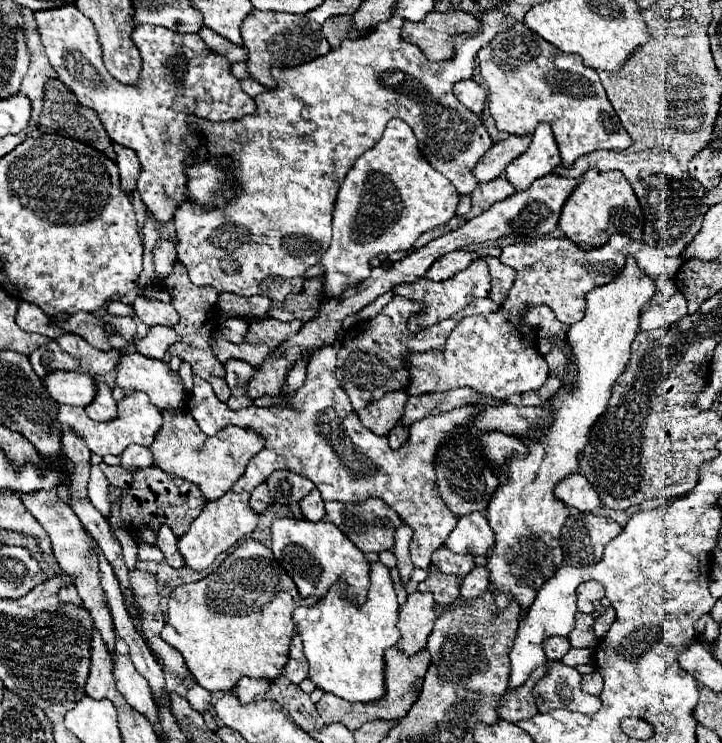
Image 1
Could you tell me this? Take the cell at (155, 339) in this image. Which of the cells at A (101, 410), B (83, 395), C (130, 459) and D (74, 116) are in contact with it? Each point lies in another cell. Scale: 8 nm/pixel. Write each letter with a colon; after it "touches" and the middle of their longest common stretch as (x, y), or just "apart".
A: apart
B: apart
C: apart
D: apart

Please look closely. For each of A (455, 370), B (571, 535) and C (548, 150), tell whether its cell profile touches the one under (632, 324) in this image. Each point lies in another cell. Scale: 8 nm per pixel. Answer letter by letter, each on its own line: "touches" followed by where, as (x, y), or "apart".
A: touches (610, 281)
B: touches (559, 538)
C: apart

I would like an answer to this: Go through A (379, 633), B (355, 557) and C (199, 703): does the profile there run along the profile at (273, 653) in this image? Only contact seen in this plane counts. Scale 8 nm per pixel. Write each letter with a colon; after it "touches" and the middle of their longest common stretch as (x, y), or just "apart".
A: touches (297, 608)
B: touches (290, 577)
C: touches (201, 686)

